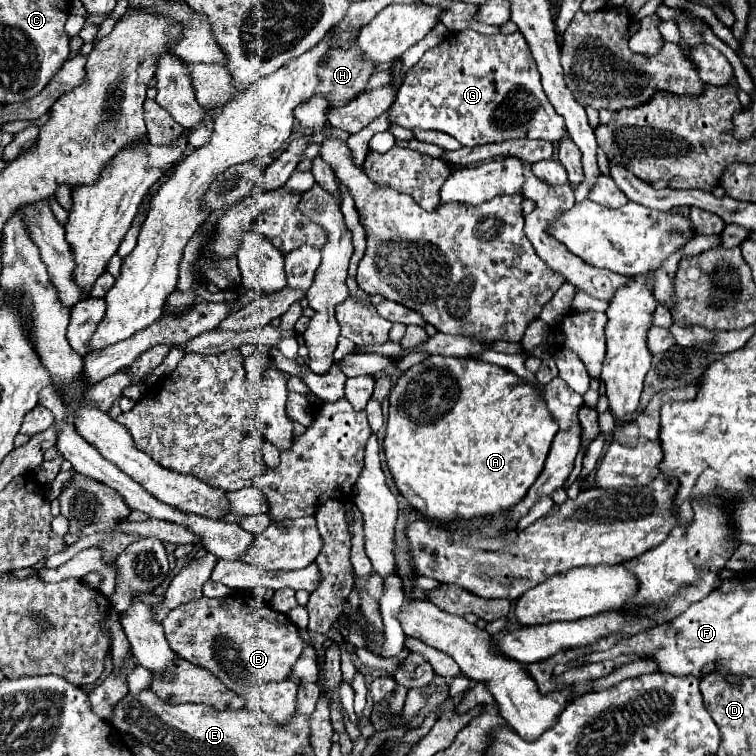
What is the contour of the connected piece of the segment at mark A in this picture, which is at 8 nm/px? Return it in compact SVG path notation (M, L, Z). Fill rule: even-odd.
M430 355L422 363L410 367L406 373L402 373L390 391L390 409L388 409L388 427L384 437L384 455L388 469L394 477L394 483L398 491L410 501L412 507L416 507L422 515L436 519L440 523L454 521L454 519L472 519L488 513L498 513L504 509L510 509L518 505L526 491L534 485L534 479L542 473L546 455L550 451L550 443L558 431L558 423L550 415L546 401L542 399L542 391L530 383L524 383L518 375L514 375L508 369L502 369L498 365L480 361L480 359L458 359L458 357L444 357L444 355Z

